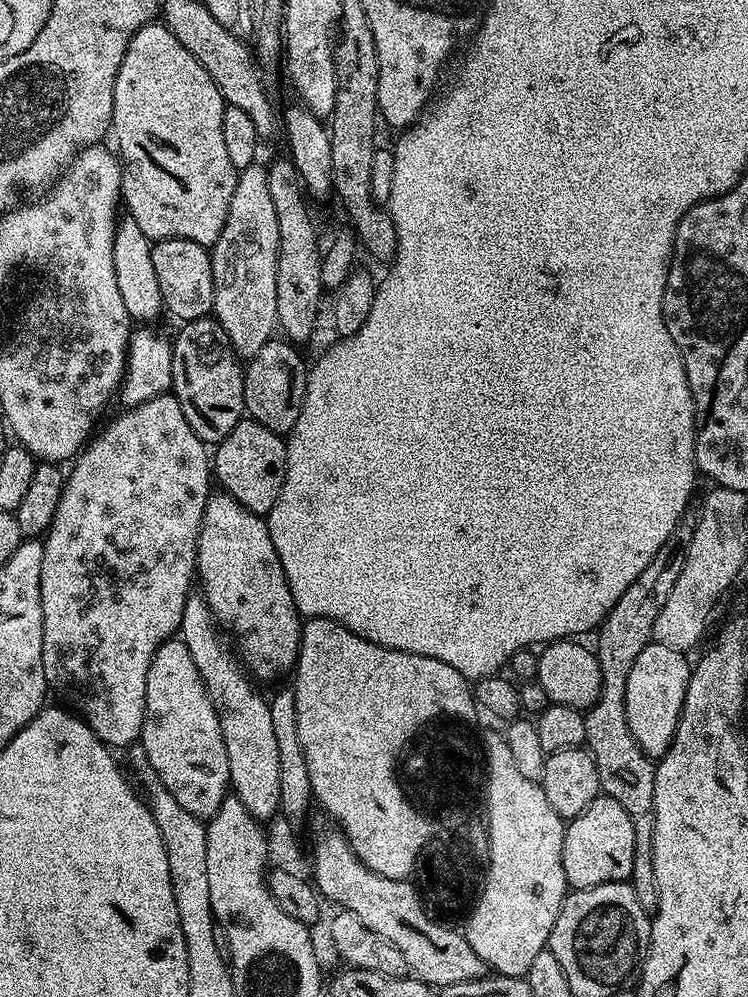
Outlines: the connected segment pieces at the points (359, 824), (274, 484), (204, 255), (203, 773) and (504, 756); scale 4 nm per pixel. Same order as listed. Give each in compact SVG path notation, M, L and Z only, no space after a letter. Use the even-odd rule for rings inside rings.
M314 616L303 621L300 630L300 654L296 658L294 673L296 672L296 713L298 714L298 742L302 746L302 754L306 758L306 770L310 770L310 786L315 803L321 804L330 815L333 816L335 827L344 833L348 840L348 845L356 855L361 864L365 864L370 870L374 870L379 876L403 880L411 877L413 872L408 869L408 864L412 864L412 852L420 848L420 840L427 836L429 825L420 819L408 804L401 799L400 792L397 791L392 779L392 756L400 748L401 741L424 720L424 716L432 716L432 712L440 712L440 708L448 708L448 712L460 712L460 716L478 716L478 705L474 695L473 685L454 666L446 666L446 662L438 662L438 658L430 658L422 654L410 654L402 650L393 648L383 648L358 634L354 634L346 626L334 622L330 618Z
M245 418L215 448L214 476L220 479L219 487L250 511L257 514L269 512L284 484L284 471L288 465L288 449L281 433L272 432L256 420Z
M158 240L152 245L152 261L167 315L169 312L180 322L187 322L205 319L213 311L212 257L205 245L189 240Z
M180 642L176 644L176 656L182 660L181 664L172 664L165 670L164 676L160 676L160 671L164 668L164 655L170 650L168 644L158 646L158 650L154 654L154 658L150 662L150 670L146 678L146 706L144 707L144 725L140 728L140 738L138 741L139 747L144 747L144 756L148 759L148 764L151 771L159 778L166 786L166 790L174 798L174 802L178 802L178 806L182 806L182 810L186 810L190 814L199 816L201 818L211 818L218 809L220 803L224 801L224 797L229 795L230 781L228 775L230 774L230 766L226 758L226 742L222 738L222 726L218 714L214 710L214 706L210 702L210 694L206 690L206 686L202 682L202 678L198 674L198 666L194 666L194 658L190 658L190 650L186 650L186 646Z
M494 730L486 731L488 751L491 756L492 786L492 833L493 869L488 890L483 891L480 899L471 905L472 917L468 920L466 935L474 954L493 973L501 976L527 977L530 962L539 952L548 948L548 939L554 930L554 922L564 905L564 897L570 891L570 885L562 866L562 846L564 845L565 821L546 802L544 789L537 781L525 778L518 770L514 757L510 755L510 746L503 735Z

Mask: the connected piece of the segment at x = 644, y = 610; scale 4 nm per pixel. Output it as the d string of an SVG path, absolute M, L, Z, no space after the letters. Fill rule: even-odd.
M691 515L681 516L672 533L665 536L658 554L654 554L648 565L642 568L638 575L632 577L624 589L622 598L618 598L616 605L608 611L604 623L599 625L600 637L597 638L596 644L594 643L594 651L598 658L598 666L602 670L602 686L596 703L583 713L586 748L596 763L601 793L614 798L614 802L618 802L618 806L622 806L632 819L636 853L630 883L638 902L649 914L655 913L660 906L652 861L654 846L652 807L656 769L650 757L638 746L634 734L630 734L630 726L626 722L626 678L630 678L630 670L634 670L634 658L638 658L638 654L642 654L642 650L652 640L654 622L658 614L662 614L662 606L666 606L666 598L670 598L674 582L678 582L678 574L682 574L682 566L686 566L695 529L696 522Z

